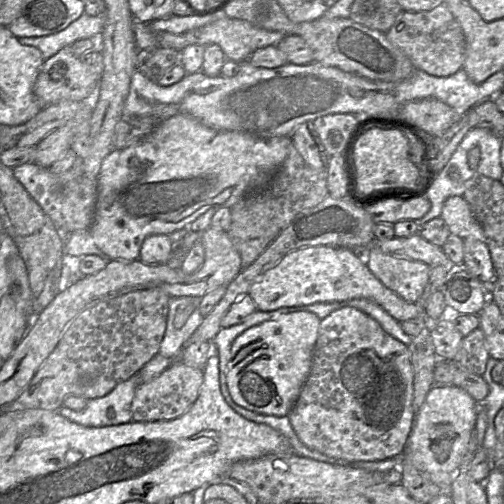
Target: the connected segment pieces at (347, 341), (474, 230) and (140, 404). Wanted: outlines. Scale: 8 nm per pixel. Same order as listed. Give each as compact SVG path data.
M343 307L330 313L320 321L317 341L313 350L312 367L300 394L288 414L297 437L306 446L327 456L345 461L382 461L401 457L414 423L413 410L413 369L408 347L389 335L372 317L354 307Z
M462 196L448 197L443 203L440 217L447 224L450 233L462 239L474 238L486 241L481 225Z
M181 360L174 361L158 377L137 388L132 401L132 419L137 422L153 422L182 416L196 401L203 380L203 369L190 367Z

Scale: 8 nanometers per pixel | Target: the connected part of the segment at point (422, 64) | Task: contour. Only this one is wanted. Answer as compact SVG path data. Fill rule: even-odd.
M444 2L428 11L403 11L386 36L409 57L416 69L433 76L451 76L463 67L465 37L460 24Z

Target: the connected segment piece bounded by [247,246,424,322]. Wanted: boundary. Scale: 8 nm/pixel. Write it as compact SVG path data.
M310 246L292 251L255 281L247 294L259 311L362 298L377 303L399 322L420 318L424 309L403 300L384 286L368 269L365 258L358 251L335 246Z

